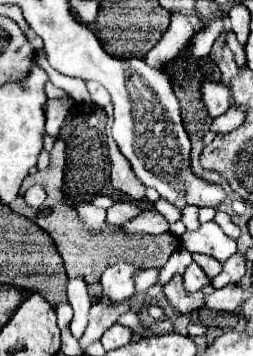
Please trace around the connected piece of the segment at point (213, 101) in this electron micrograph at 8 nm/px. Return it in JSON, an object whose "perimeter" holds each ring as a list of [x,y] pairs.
{"perimeter":[[[206,81],[202,85],[202,101],[212,117],[218,117],[230,107],[230,89],[220,81]]]}

